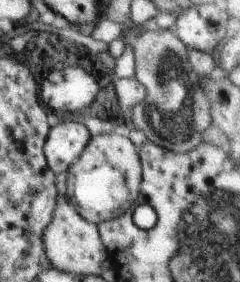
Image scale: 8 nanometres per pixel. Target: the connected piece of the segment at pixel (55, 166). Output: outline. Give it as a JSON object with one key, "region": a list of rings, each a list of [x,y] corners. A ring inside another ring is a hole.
{"region":[[[80,121],[53,123],[43,146],[49,168],[56,175],[66,172],[80,158],[91,138],[90,131]]]}

